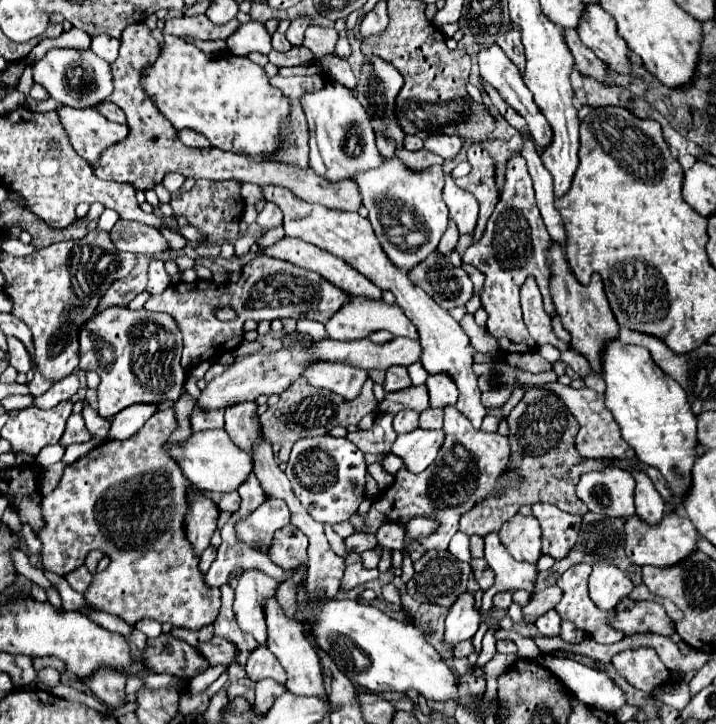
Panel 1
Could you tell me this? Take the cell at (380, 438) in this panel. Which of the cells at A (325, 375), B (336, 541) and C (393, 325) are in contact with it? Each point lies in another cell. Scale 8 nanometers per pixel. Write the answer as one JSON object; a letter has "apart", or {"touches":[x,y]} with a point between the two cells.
{"A":"apart","B":"apart","C":"apart"}

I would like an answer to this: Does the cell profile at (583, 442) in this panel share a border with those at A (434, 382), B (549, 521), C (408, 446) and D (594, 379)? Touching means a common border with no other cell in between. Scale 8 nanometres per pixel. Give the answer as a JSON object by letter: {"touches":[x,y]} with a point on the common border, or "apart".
{"A":"apart","B":"apart","C":"apart","D":{"touches":[594,390]}}

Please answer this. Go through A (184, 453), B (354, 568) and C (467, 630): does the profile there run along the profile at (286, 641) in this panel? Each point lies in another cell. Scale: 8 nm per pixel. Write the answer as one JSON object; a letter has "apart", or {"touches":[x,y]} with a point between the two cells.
{"A":"apart","B":"apart","C":"apart"}

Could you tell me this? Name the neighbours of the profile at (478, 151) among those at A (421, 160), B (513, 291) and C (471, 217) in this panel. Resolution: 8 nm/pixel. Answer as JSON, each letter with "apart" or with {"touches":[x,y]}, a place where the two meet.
{"A":"apart","B":{"touches":[487,219]},"C":{"touches":[475,198]}}

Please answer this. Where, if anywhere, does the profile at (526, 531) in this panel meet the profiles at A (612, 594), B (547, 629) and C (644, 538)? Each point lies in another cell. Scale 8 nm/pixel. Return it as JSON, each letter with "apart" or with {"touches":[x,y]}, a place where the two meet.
{"A":"apart","B":"apart","C":"apart"}

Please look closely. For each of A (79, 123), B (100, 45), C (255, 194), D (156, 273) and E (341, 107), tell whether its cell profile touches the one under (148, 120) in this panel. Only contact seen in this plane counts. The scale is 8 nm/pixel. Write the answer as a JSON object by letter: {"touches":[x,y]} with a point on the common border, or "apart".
{"A":{"touches":[113,143]},"B":{"touches":[118,51]},"C":{"touches":[254,183]},"D":"apart","E":{"touches":[326,178]}}

